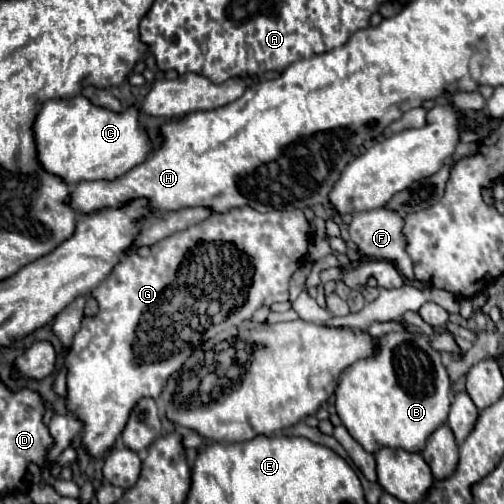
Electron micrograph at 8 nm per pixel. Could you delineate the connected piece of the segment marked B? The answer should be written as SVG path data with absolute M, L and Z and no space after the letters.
M392 331L384 341L380 341L380 353L376 357L356 361L346 371L342 371L336 389L336 413L348 433L368 453L376 453L382 447L402 447L410 453L422 453L428 435L446 423L450 409L450 379L440 355L432 349L424 351L424 345L430 345L426 337L414 337L406 331Z

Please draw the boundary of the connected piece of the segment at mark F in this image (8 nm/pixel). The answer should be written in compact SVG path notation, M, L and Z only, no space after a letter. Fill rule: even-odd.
M378 207L374 211L362 211L354 215L350 227L350 239L358 245L358 253L366 255L370 259L380 259L380 261L390 261L408 281L414 281L414 271L410 257L406 255L406 241L402 239L402 217L394 215L394 211L386 211L384 207Z

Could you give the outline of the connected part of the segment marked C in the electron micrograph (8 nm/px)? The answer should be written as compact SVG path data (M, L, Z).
M84 95L46 101L36 117L34 135L42 167L66 179L70 187L80 181L116 179L140 165L152 151L150 137L140 123L138 107L116 113L106 107L96 107Z

